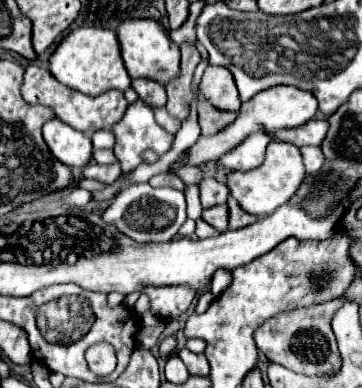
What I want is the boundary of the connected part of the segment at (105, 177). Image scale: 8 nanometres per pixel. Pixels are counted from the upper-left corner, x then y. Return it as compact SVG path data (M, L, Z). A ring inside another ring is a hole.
M119 162L111 164L111 166L99 166L99 164L89 164L83 168L83 176L85 178L93 178L105 184L113 184L119 176L121 176L121 166Z

